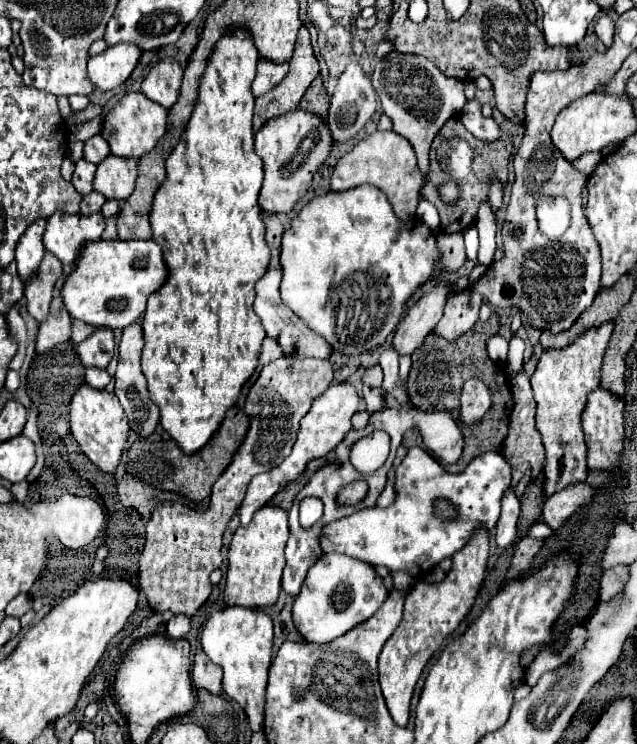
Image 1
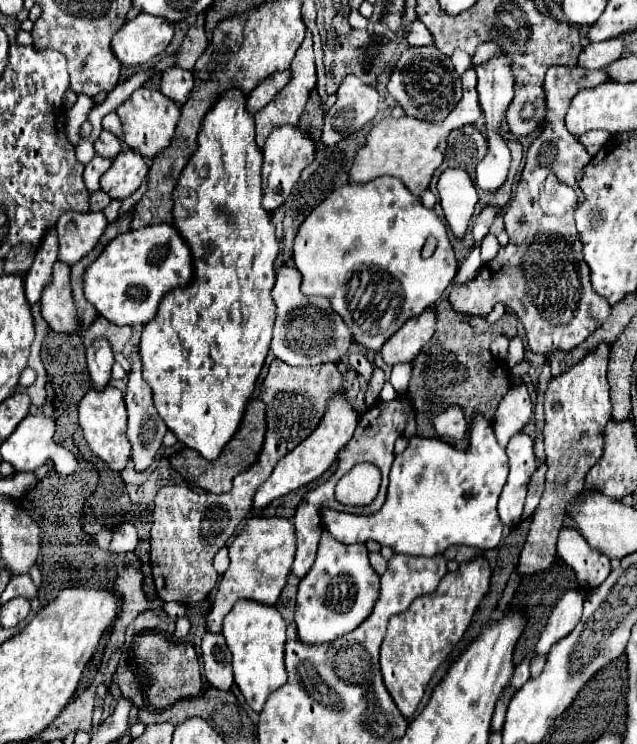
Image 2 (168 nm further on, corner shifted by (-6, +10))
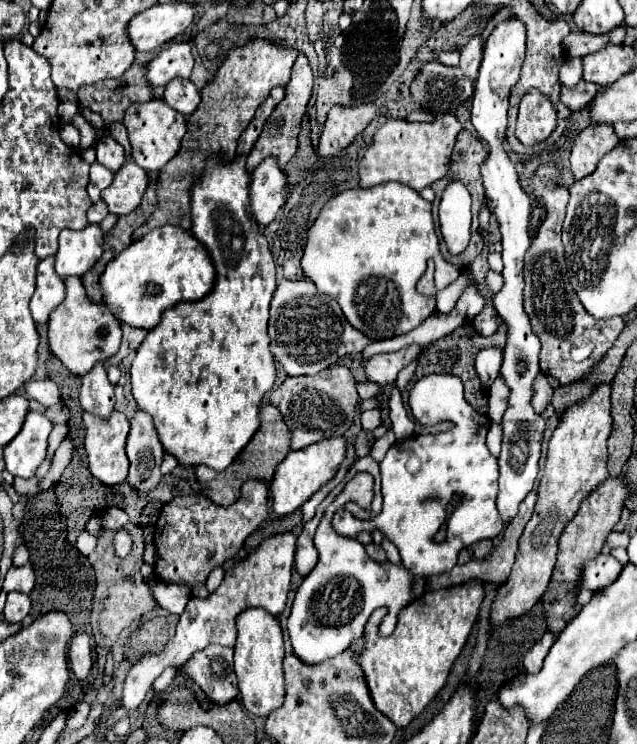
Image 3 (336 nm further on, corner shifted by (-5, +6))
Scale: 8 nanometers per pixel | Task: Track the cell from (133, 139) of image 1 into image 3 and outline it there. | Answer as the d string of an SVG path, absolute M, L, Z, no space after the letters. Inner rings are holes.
M153 98L145 104L129 106L123 118L123 126L127 128L127 134L129 134L133 162L147 172L159 172L179 152L181 140L187 132L185 116L173 110L165 100L159 100L159 98Z

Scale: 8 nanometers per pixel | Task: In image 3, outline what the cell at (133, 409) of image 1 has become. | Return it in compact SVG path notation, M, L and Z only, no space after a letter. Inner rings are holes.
M137 412L135 418L131 420L131 432L127 436L127 456L129 456L129 476L127 476L127 484L137 490L137 492L151 492L153 488L157 488L157 484L161 482L161 462L163 462L163 448L159 442L159 436L151 424L153 420L149 420L149 416L145 416L145 412Z

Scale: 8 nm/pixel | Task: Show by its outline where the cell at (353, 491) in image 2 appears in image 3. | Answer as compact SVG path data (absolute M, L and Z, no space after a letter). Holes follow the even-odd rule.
M357 474L347 482L343 494L325 510L323 520L315 534L315 546L319 550L319 562L309 576L297 588L291 616L287 622L289 640L293 652L305 664L321 664L349 648L349 644L363 636L365 622L379 606L387 606L391 614L399 614L413 600L413 574L403 566L391 562L375 562L367 556L361 542L355 538L337 536L332 517L345 502L355 502L367 508L373 500L373 478L369 474Z

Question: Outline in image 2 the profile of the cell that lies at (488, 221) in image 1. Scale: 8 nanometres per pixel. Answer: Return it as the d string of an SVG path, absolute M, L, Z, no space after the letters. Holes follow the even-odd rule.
M488 234L488 236L482 240L480 248L482 248L482 260L484 260L484 264L486 264L486 262L490 262L490 260L498 254L498 250L500 250L498 238L496 238L494 234Z

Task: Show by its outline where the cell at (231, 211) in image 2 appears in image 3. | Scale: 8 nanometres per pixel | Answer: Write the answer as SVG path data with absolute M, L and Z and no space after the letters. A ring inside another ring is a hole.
M209 156L205 176L193 186L191 232L207 246L213 258L217 270L215 288L199 302L181 302L163 312L161 322L147 332L131 364L131 392L137 408L153 418L165 452L175 456L179 466L205 464L223 472L259 430L261 400L277 380L267 336L269 304L275 292L275 262L261 228L249 216L249 180L245 158L225 162L221 156Z

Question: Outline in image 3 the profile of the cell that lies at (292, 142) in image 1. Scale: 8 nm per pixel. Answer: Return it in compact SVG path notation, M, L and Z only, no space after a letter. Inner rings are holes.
M273 158L263 160L255 168L249 184L249 198L251 198L251 216L261 228L271 224L279 208L283 206L285 182L287 182L285 172Z

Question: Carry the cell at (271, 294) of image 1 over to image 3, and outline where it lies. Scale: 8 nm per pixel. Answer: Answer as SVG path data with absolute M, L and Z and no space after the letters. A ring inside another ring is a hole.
M309 278L281 280L277 284L271 302L269 338L275 360L285 368L289 376L301 376L301 374L313 376L329 366L335 366L339 360L347 356L361 354L367 344L375 342L373 338L353 328L345 320L337 300L321 296Z

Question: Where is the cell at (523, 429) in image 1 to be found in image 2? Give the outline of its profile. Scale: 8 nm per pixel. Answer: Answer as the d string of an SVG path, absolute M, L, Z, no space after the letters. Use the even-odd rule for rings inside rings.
M542 464L540 468L536 468L536 472L534 472L532 478L530 478L528 496L526 496L526 506L524 506L524 518L530 516L530 514L536 510L538 502L540 502L540 496L542 496L542 492L544 492L544 476L546 476L546 470L548 470L548 466Z

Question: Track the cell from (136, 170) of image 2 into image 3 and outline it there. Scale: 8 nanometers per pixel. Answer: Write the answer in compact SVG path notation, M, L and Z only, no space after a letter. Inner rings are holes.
M123 164L115 172L113 184L103 190L103 200L111 214L125 216L133 212L145 194L145 188L149 186L149 176L143 168L137 168L137 164Z

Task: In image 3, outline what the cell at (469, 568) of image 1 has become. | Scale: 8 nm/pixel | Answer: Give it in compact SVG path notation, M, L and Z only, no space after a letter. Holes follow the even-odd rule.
M479 580L445 590L425 592L415 600L415 606L411 602L401 610L397 628L387 638L379 636L379 624L387 610L377 608L371 614L363 634L365 644L357 654L357 664L361 664L375 708L397 728L409 726L409 722L417 718L445 686L449 670L455 658L461 654L461 648L465 646L467 636L477 620L481 602L483 584Z

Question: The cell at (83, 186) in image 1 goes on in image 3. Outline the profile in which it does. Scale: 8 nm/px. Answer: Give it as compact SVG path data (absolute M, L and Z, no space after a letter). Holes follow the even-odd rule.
M95 162L95 164L91 166L89 198L91 198L93 202L101 200L101 192L103 192L107 186L111 186L111 182L113 182L113 172L111 172L111 170L107 170L105 166L101 166L99 162Z

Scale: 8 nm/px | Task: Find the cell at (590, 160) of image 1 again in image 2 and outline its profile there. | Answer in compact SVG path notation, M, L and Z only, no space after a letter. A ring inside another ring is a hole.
M594 130L594 132L586 132L582 138L578 138L584 146L586 146L586 150L594 156L604 144L606 144L606 140L610 138L610 134L608 132L598 132L598 130Z

